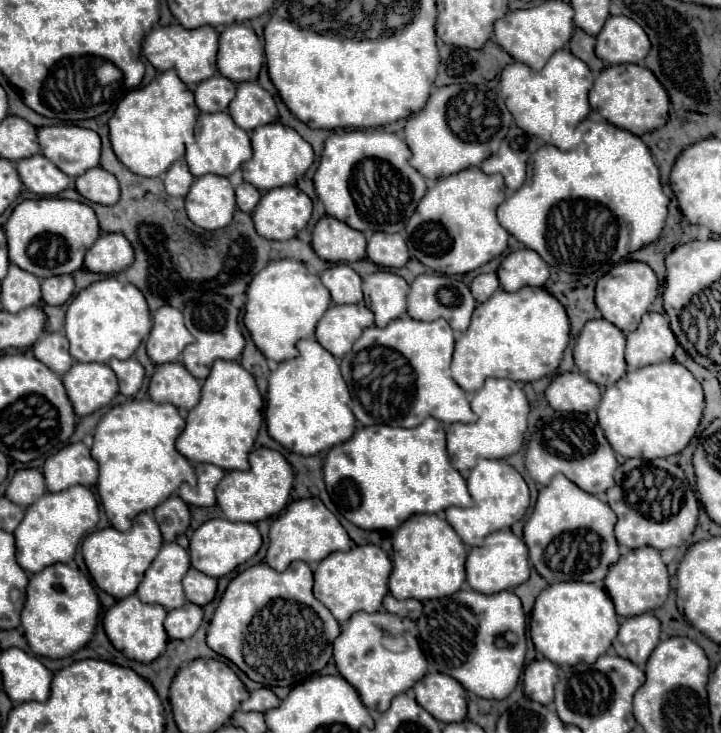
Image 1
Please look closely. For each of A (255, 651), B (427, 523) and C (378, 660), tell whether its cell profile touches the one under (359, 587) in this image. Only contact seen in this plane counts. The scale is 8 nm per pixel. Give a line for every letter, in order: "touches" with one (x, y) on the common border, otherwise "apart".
A: touches (321, 601)
B: touches (390, 572)
C: touches (363, 611)

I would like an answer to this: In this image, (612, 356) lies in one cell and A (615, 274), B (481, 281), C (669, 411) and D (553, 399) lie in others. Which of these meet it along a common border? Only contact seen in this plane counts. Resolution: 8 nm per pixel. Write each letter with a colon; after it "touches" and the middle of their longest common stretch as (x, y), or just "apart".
A: touches (613, 324)
B: apart
C: touches (616, 381)
D: touches (588, 378)

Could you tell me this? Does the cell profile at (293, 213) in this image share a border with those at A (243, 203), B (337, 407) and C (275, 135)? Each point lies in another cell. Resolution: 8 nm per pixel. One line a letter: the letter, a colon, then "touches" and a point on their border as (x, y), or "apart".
A: touches (257, 203)
B: apart
C: touches (278, 187)

